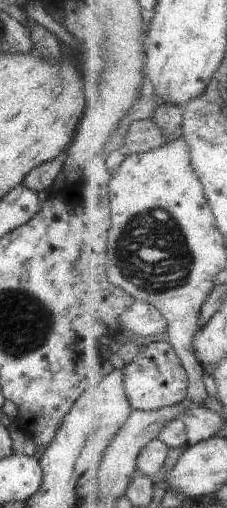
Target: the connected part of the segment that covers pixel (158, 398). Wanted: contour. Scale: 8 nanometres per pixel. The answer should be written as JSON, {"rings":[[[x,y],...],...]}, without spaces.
{"rings":[[[169,341],[140,343],[136,358],[124,364],[124,382],[127,397],[135,410],[155,411],[187,398],[189,379],[181,358]]]}

